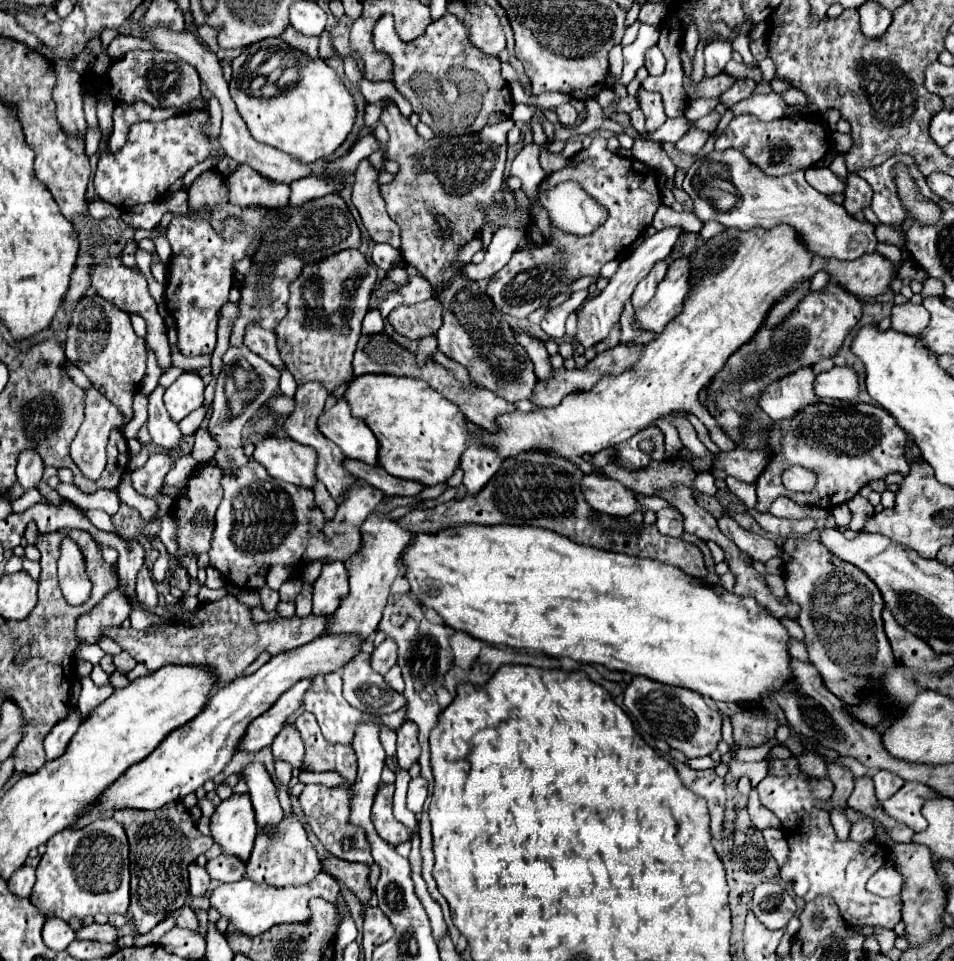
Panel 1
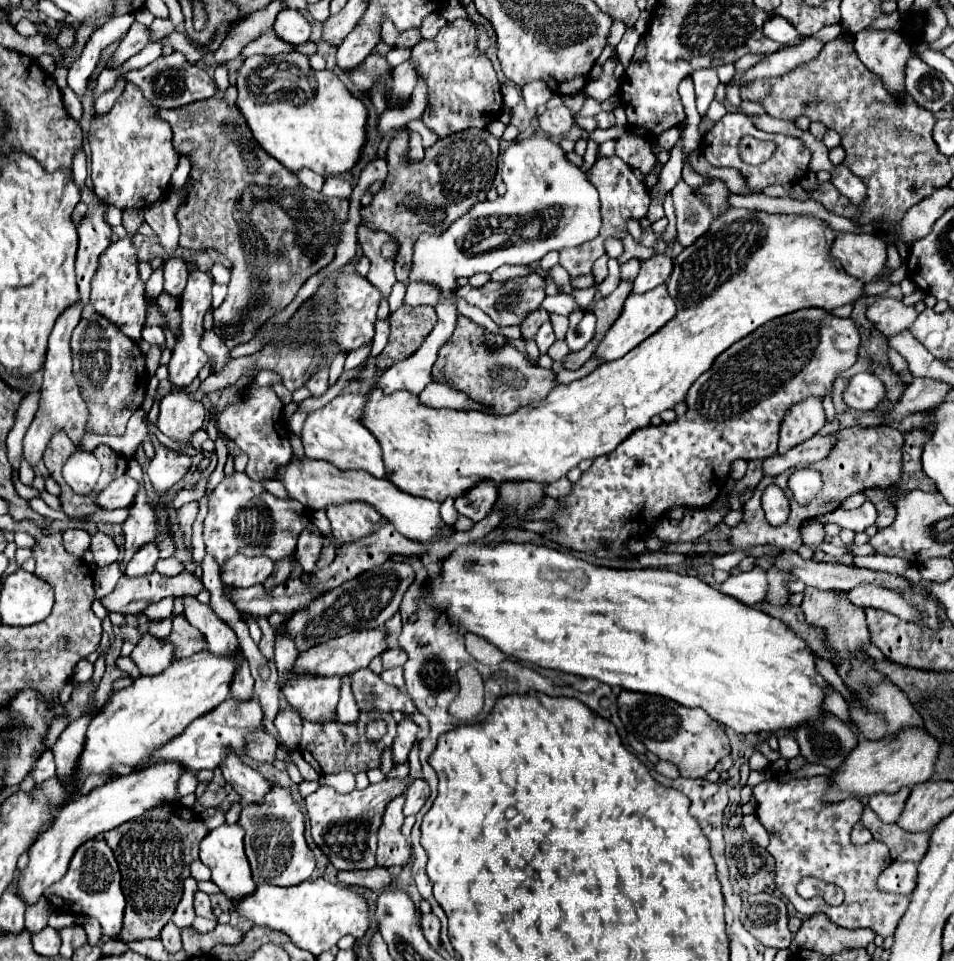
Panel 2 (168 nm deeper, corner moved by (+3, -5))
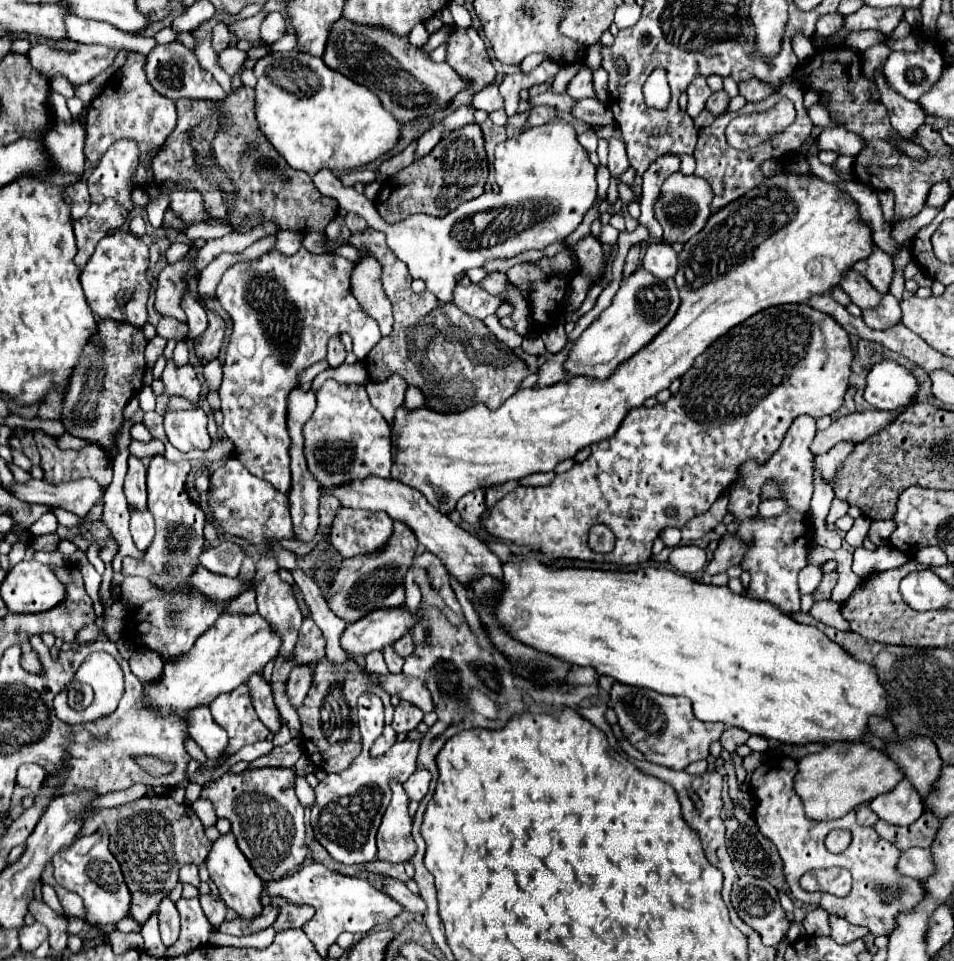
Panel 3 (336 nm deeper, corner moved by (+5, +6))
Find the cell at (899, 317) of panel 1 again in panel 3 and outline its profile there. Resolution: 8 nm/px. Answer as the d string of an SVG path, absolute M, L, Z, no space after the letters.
M849 268L843 274L839 286L843 290L847 290L851 302L857 304L861 310L863 308L875 308L881 302L881 294L859 272L855 272L853 268Z

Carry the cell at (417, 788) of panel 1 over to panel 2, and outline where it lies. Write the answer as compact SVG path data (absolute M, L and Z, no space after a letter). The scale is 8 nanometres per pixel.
M415 779L409 783L405 797L407 797L407 801L405 801L403 813L405 815L417 815L429 797L429 785L423 779Z

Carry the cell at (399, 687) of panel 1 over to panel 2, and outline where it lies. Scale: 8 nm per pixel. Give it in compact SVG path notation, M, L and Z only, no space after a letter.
M393 667L393 669L385 669L381 673L381 679L389 685L395 685L397 689L405 689L405 683L403 683L403 669L401 667Z

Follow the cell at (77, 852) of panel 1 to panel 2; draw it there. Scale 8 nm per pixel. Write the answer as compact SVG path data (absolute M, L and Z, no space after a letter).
M89 839L87 843L83 843L75 851L65 877L53 883L51 887L47 887L43 897L61 913L87 915L87 917L97 919L101 923L103 935L119 935L121 931L125 895L121 891L119 865L105 839Z

